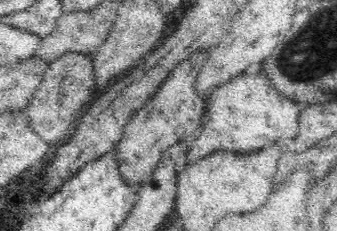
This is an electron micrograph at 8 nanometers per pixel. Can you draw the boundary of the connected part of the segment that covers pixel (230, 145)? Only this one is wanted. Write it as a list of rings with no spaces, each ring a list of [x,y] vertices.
[[[255,68],[245,70],[243,74],[217,86],[215,92],[205,98],[203,124],[185,154],[187,164],[201,160],[215,150],[253,154],[273,146],[275,142],[283,144],[283,150],[288,151],[293,138],[299,134],[299,112],[302,105],[279,94],[268,78],[263,74],[251,74],[253,70]]]

